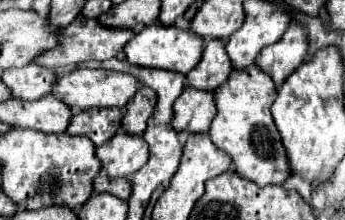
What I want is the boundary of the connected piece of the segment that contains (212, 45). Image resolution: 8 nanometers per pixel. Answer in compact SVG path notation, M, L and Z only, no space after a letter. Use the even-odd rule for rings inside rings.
M209 41L197 67L185 75L187 77L185 85L199 91L213 91L229 79L231 71L233 71L233 65L225 55L223 41Z

